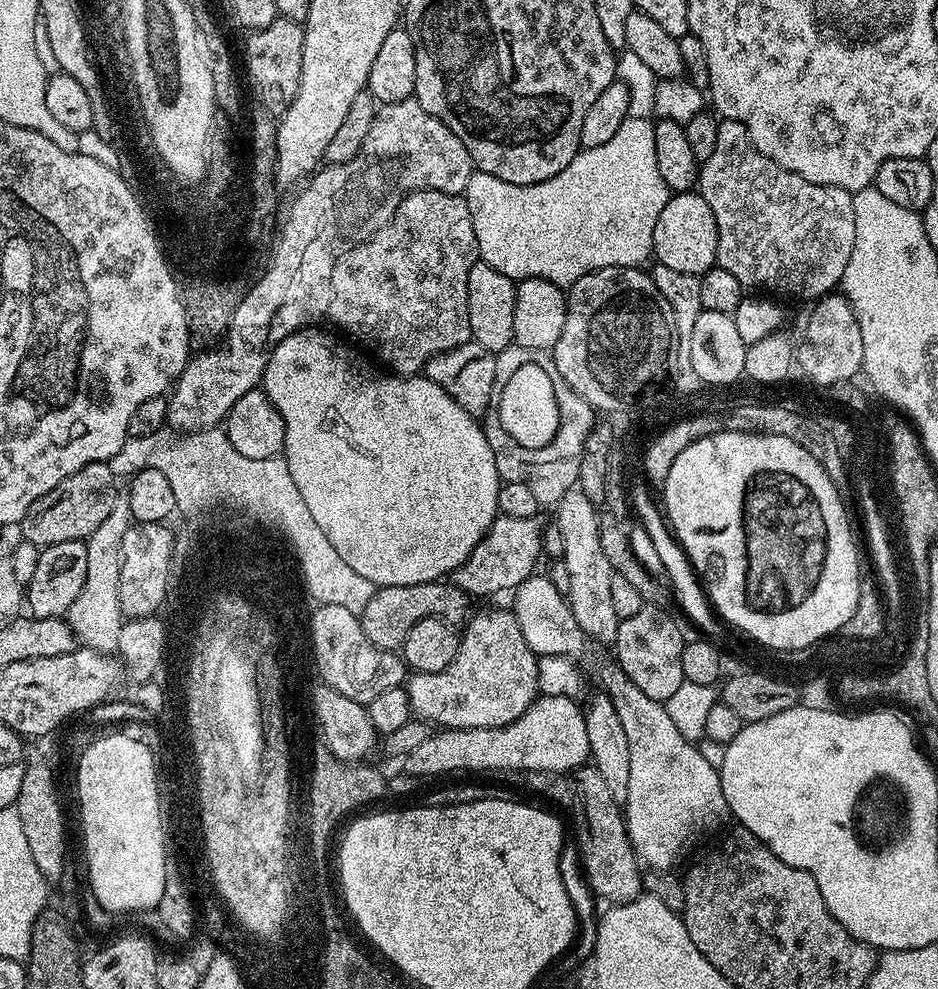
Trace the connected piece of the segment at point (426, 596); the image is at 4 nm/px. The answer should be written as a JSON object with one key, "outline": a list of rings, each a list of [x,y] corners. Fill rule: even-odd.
{"outline":[[[431,580],[425,584],[406,586],[377,587],[376,593],[366,602],[363,612],[359,613],[364,633],[376,646],[389,650],[403,649],[410,626],[422,622],[422,618],[438,618],[446,624],[460,626],[469,619],[469,597],[452,582]]]}

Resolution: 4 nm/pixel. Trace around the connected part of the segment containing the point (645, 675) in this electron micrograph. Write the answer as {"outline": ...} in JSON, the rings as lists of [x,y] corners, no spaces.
{"outline":[[[645,606],[630,618],[621,620],[614,649],[616,648],[615,663],[628,675],[630,682],[646,694],[646,698],[667,702],[684,684],[682,674],[682,650],[686,643],[686,636],[680,633],[680,628],[664,613],[660,606]]]}

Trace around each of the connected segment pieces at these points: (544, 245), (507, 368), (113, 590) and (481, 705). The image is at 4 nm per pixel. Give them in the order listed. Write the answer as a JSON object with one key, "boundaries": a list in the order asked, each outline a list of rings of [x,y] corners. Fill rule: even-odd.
{"boundaries":[[[[629,116],[618,126],[614,138],[602,146],[594,146],[580,151],[577,156],[554,178],[537,184],[511,184],[502,182],[502,178],[494,178],[494,174],[473,171],[472,177],[466,182],[463,190],[463,197],[470,206],[470,214],[474,222],[474,234],[476,235],[476,251],[483,263],[494,266],[498,274],[506,274],[514,282],[529,280],[530,278],[542,278],[549,280],[552,284],[570,286],[582,278],[582,274],[590,274],[594,270],[603,268],[634,268],[643,265],[647,256],[653,255],[652,239],[654,238],[654,222],[658,222],[658,214],[662,214],[662,206],[666,206],[669,198],[669,190],[666,182],[662,182],[662,174],[658,174],[658,154],[654,154],[654,130],[655,123],[651,119]]],[[[513,342],[506,350],[496,353],[494,394],[490,394],[487,410],[494,412],[494,416],[486,416],[482,426],[487,439],[498,432],[504,436],[514,436],[518,444],[526,446],[522,450],[544,452],[560,438],[566,414],[558,396],[560,390],[556,390],[552,374],[544,368],[542,360],[534,358],[540,351],[539,348],[527,348]]],[[[114,548],[112,554],[94,554],[94,560],[86,558],[86,582],[74,598],[66,621],[75,639],[83,647],[95,652],[115,653],[118,646],[118,634],[122,630],[126,617],[120,609],[120,552]]],[[[488,608],[485,612],[473,611],[470,619],[463,625],[460,649],[454,662],[450,662],[450,666],[446,666],[446,670],[441,672],[417,672],[407,677],[410,706],[419,719],[431,722],[441,729],[501,728],[502,725],[517,720],[532,705],[533,700],[537,699],[537,659],[518,626],[515,611],[503,612],[500,608]]]]}

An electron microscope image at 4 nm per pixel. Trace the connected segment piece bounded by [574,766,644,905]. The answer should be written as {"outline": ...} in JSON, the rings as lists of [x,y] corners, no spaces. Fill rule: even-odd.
{"outline":[[[595,766],[577,768],[574,773],[576,789],[580,795],[578,808],[584,811],[584,820],[588,823],[588,837],[580,848],[580,856],[584,859],[584,876],[592,883],[601,901],[612,905],[625,904],[641,895],[644,878],[642,864],[628,836],[628,826],[624,823],[622,805],[614,802],[614,794],[606,787],[602,774],[598,774]]]}

